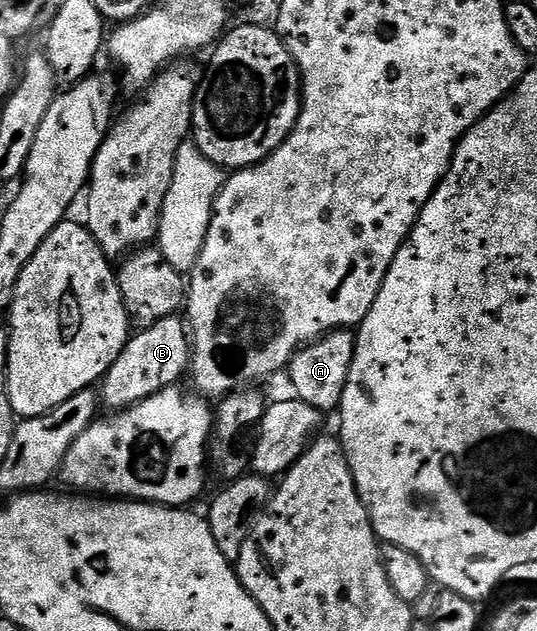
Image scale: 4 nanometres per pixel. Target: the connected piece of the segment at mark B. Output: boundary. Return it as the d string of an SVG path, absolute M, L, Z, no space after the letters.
M181 316L165 317L147 329L138 329L124 347L124 351L112 363L112 367L100 382L100 401L107 410L121 411L140 403L146 397L156 395L161 389L179 384L190 368L190 334Z

